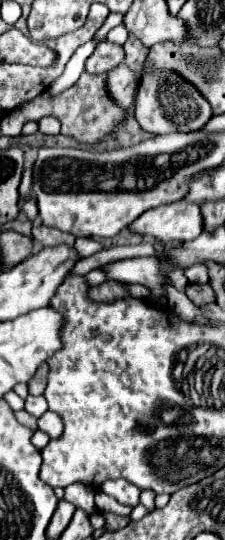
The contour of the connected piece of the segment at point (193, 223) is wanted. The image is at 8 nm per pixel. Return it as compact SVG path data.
M182 199L142 213L130 225L130 231L146 235L150 239L160 239L164 243L184 243L196 239L204 231L204 219L200 213L200 205Z

